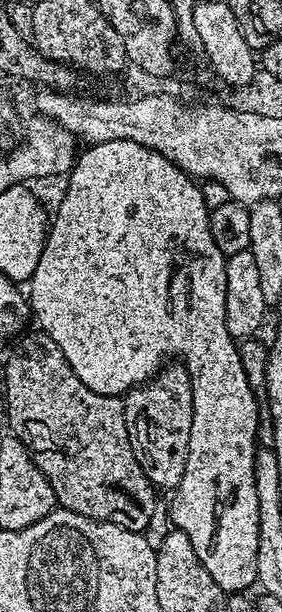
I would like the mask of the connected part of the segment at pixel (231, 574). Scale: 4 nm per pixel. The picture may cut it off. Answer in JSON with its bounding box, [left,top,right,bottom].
[30,141,262,593]

